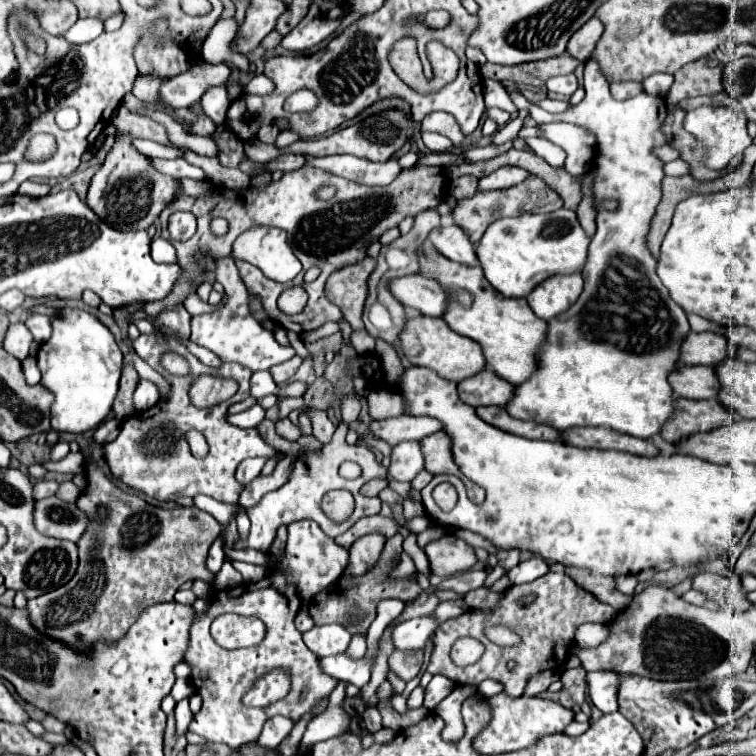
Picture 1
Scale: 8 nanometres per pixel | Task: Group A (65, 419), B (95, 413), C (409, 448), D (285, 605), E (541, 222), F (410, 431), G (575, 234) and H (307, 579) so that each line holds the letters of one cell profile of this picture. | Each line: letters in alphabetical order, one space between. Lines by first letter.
A B
C
D
E G
F
H

